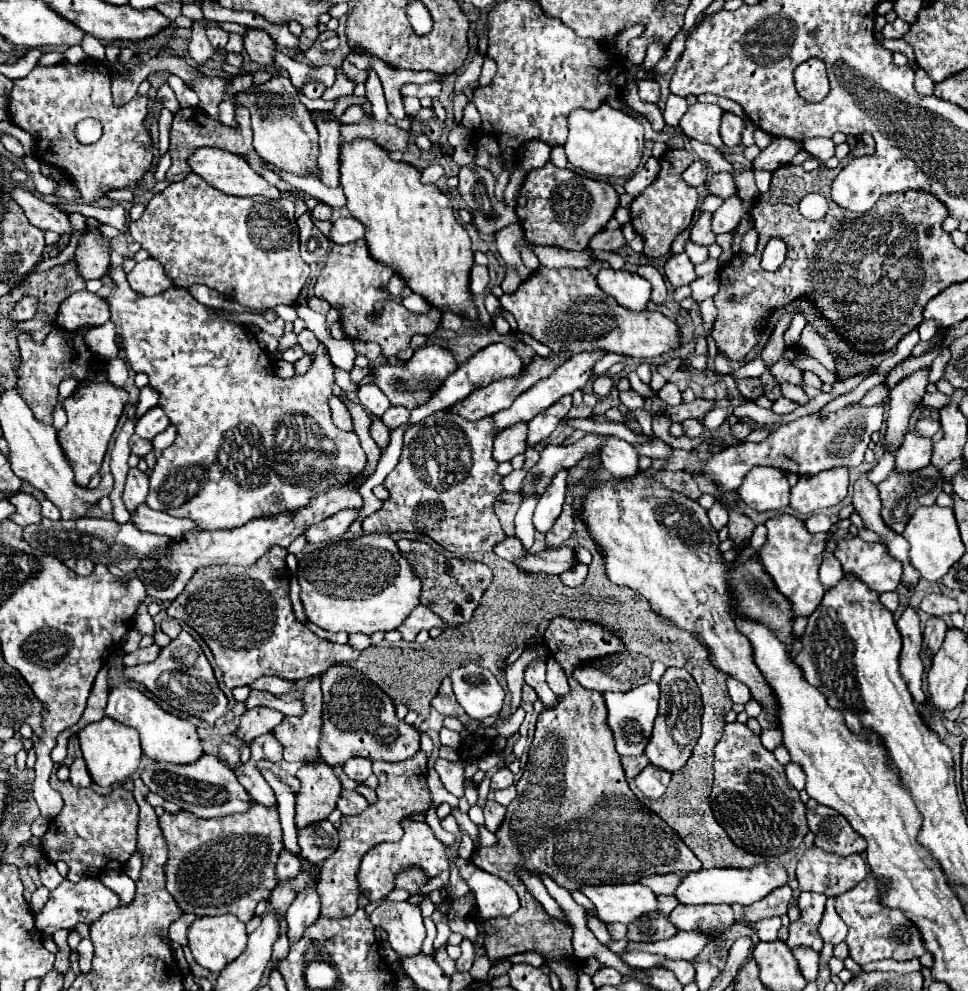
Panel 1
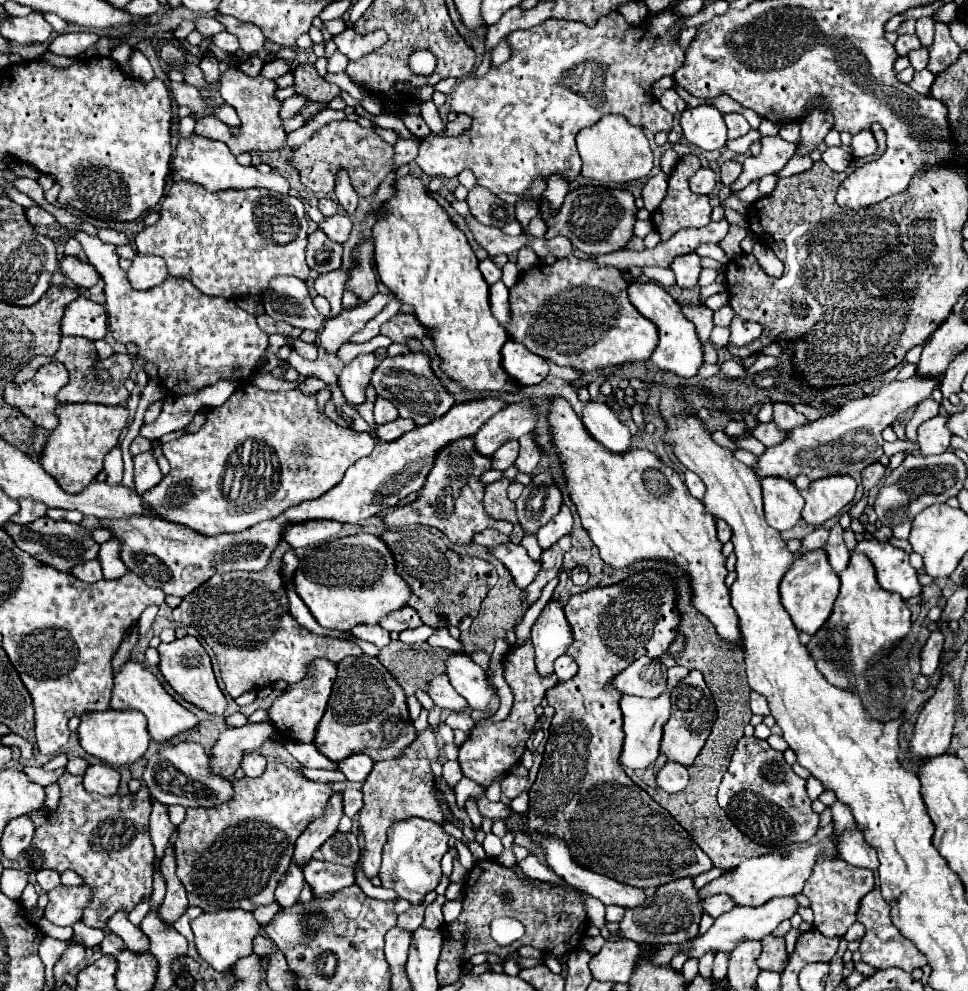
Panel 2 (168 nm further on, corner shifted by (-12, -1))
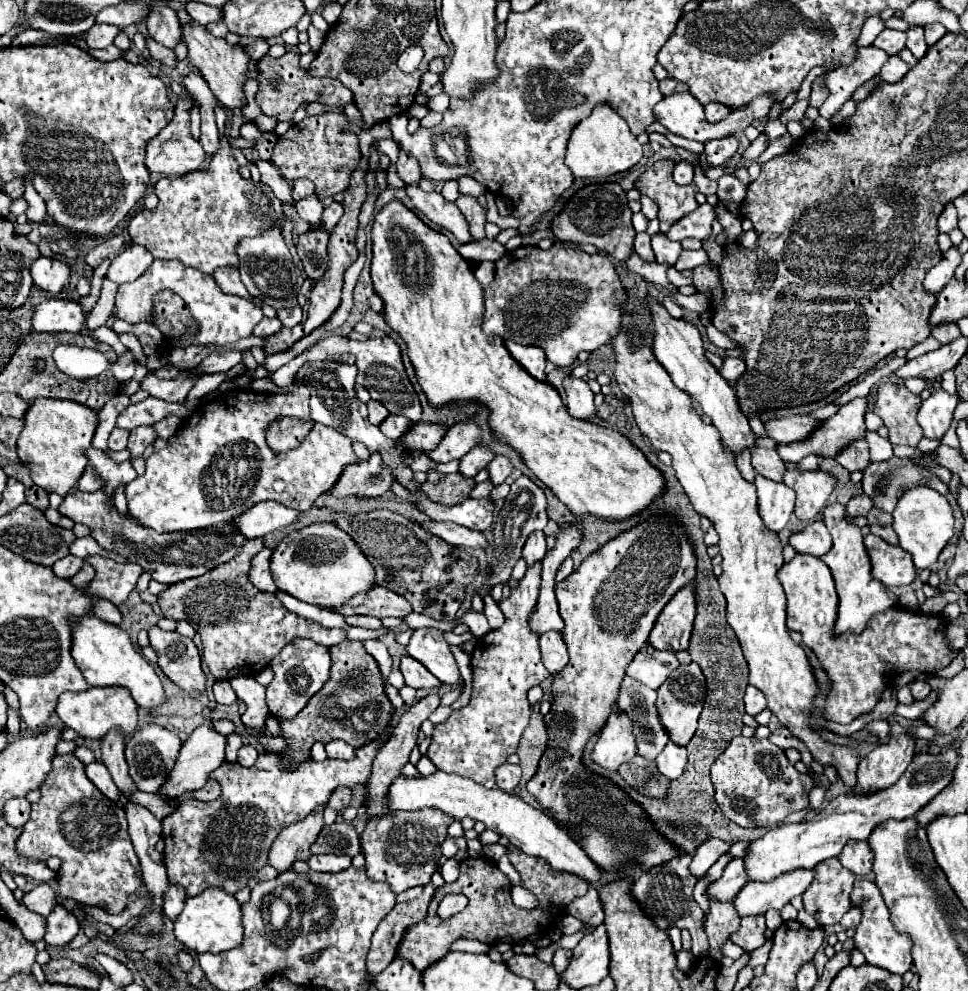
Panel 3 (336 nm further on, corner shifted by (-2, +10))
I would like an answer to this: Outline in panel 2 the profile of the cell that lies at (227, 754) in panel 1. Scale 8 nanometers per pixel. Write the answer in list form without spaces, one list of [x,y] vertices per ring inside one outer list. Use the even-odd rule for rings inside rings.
[[[251,752],[251,754],[245,754],[243,756],[243,760],[241,760],[241,768],[245,770],[245,774],[247,776],[251,776],[251,778],[255,778],[255,776],[261,776],[263,774],[263,770],[265,770],[265,758],[261,756],[261,754],[257,754],[257,752]]]

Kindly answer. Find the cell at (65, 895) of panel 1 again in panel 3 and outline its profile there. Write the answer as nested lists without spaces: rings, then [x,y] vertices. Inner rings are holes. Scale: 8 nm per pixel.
[[[45,883],[37,885],[35,889],[31,889],[29,893],[25,893],[23,897],[23,905],[27,909],[31,909],[33,913],[41,913],[43,917],[47,917],[51,913],[51,909],[55,907],[55,895],[53,889]]]

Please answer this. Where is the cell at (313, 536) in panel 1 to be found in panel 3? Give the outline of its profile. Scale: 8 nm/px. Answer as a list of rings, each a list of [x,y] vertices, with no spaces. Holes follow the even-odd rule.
[[[261,501],[257,505],[253,505],[253,509],[247,509],[245,513],[241,513],[241,517],[233,519],[231,525],[243,537],[257,539],[257,537],[277,531],[285,525],[291,525],[293,521],[297,521],[297,517],[299,517],[299,511],[295,511],[295,509],[289,509],[275,501]]]

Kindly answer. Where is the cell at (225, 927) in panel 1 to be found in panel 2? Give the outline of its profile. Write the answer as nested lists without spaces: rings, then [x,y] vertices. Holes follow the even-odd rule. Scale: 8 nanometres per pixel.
[[[219,910],[201,914],[191,922],[199,956],[217,972],[227,972],[239,958],[253,952],[253,938],[259,934],[259,922],[245,910]]]

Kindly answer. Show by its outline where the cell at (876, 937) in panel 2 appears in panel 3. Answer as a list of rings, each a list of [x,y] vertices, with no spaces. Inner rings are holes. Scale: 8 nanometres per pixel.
[[[869,879],[855,881],[853,891],[851,891],[851,901],[857,903],[857,907],[863,911],[861,923],[857,925],[857,933],[853,937],[855,949],[859,949],[865,955],[867,963],[883,967],[883,969],[897,973],[897,975],[905,975],[913,965],[913,959],[911,959],[913,941],[909,941],[909,937],[905,937],[893,929],[893,923],[889,919],[889,909],[885,907],[885,901],[883,901],[877,885]]]

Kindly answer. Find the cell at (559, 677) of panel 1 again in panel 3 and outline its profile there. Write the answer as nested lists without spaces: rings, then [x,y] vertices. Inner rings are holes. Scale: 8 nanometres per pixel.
[[[561,631],[543,633],[539,643],[541,643],[541,659],[543,659],[545,669],[551,675],[559,673],[569,661],[569,653],[567,653],[567,645],[563,641],[563,633]]]

